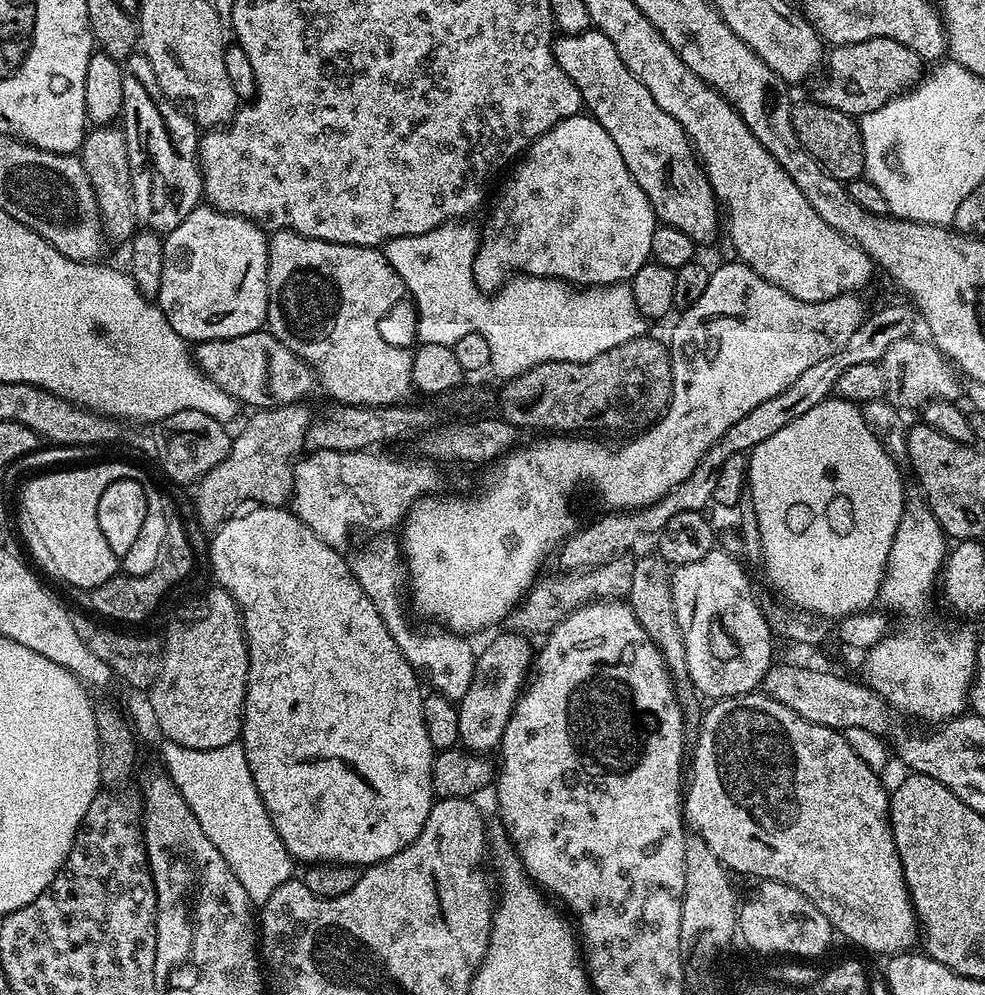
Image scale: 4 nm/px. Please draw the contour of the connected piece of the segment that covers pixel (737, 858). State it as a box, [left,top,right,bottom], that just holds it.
[683,694,918,954]

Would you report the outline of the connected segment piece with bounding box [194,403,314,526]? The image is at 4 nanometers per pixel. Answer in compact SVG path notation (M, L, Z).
M303 403L287 404L281 408L266 408L251 413L248 425L239 433L235 433L230 454L210 474L200 479L195 485L196 508L195 515L200 517L201 524L205 526L219 526L233 515L235 504L244 504L249 500L252 506L284 506L292 499L292 483L296 462L300 459L306 448L306 437L309 428L314 423L314 416L304 409Z

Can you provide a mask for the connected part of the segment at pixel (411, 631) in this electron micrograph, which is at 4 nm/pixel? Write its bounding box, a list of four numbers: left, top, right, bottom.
[350,548,477,702]

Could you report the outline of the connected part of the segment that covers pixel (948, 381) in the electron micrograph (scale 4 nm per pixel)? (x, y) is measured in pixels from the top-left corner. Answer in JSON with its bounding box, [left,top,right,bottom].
[879,340,962,414]

